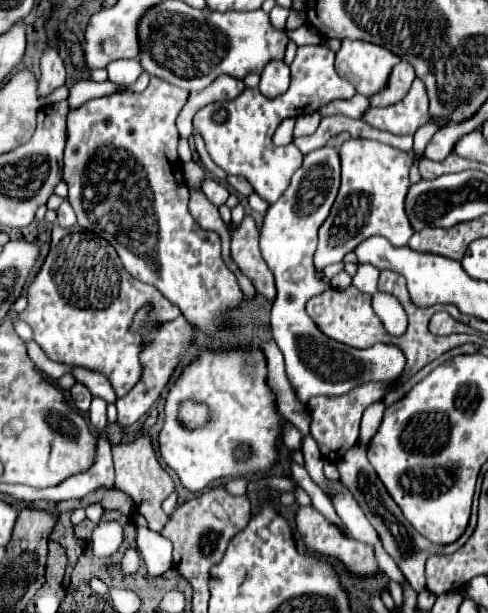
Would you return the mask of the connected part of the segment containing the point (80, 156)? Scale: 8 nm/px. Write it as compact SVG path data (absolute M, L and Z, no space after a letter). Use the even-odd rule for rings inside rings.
M151 78L149 86L143 90L143 92L123 92L123 94L111 94L111 96L103 96L103 98L93 98L89 102L85 102L81 108L77 110L71 110L69 116L67 116L67 146L65 146L65 156L63 156L63 182L69 186L69 202L77 214L77 224L85 230L91 230L95 234L99 234L101 238L105 238L115 250L117 254L121 256L121 262L125 266L125 270L141 280L141 282L147 282L147 284L153 284L161 294L167 296L169 302L173 302L181 314L187 318L189 324L193 324L201 334L205 334L207 338L215 340L215 334L219 332L231 332L235 326L231 324L231 318L229 314L239 310L241 304L243 304L243 292L241 292L241 286L235 278L235 274L225 266L223 258L221 258L221 240L217 236L217 232L211 232L211 230L203 230L191 216L189 212L189 188L183 180L183 170L181 170L181 162L179 162L179 156L177 156L177 144L179 144L179 132L177 132L177 116L181 112L181 108L185 106L187 102L187 92L173 86L173 84L165 84L165 80L159 80L159 78ZM101 148L101 170L87 170L91 160L95 158L97 150Z

